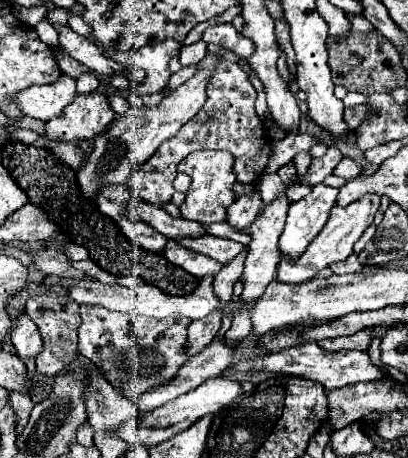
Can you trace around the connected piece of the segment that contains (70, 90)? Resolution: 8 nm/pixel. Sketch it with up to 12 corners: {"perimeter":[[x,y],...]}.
{"perimeter":[[62,75],[52,85],[16,93],[16,107],[50,121],[76,97],[76,81]]}

